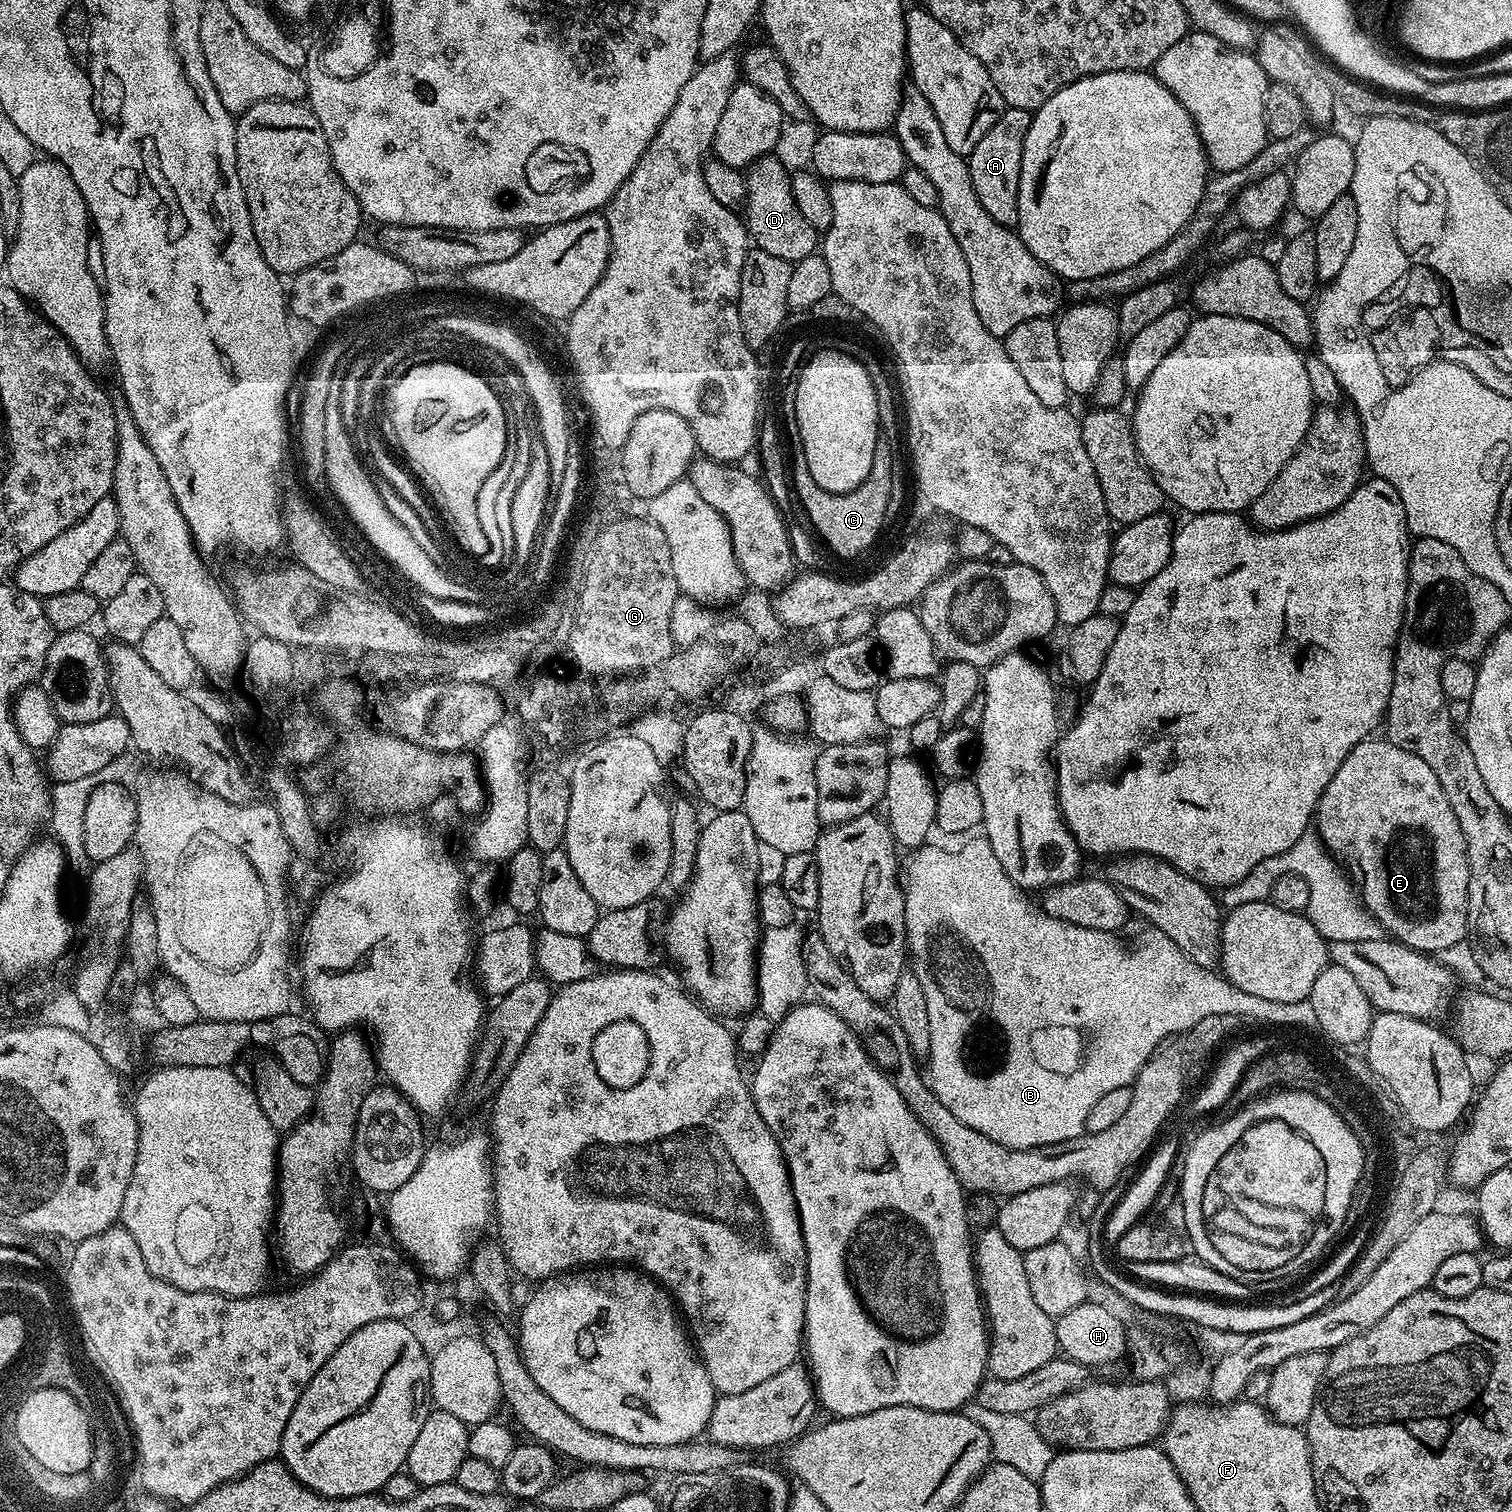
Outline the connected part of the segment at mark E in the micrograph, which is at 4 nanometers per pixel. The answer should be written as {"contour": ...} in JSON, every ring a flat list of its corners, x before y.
{"contour":[[1369,738,1363,740,1338,766,1338,774,1330,778,1330,786,1322,794,1320,804,1316,808,1314,817,1315,827,1318,829,1318,835,1324,845,1335,852,1340,846,1346,846,1346,850,1354,851,1352,862,1355,867,1360,867,1360,884,1358,890,1362,895,1362,903,1367,908,1369,915,1373,916,1384,928,1385,933,1391,939,1405,944,1408,948,1413,948,1416,952,1427,952,1429,954,1439,954,1447,947,1454,946,1455,943,1462,943,1466,940,1468,934,1468,891,1470,890,1470,866,1468,865,1468,855,1466,854,1466,838,1462,834,1462,826,1458,826,1458,818,1451,809,1451,804,1446,793,1442,790,1442,785,1438,782,1437,774,1430,770,1430,766,1422,760,1418,754,1410,753,1404,750,1402,746,1392,743,1387,738]]}

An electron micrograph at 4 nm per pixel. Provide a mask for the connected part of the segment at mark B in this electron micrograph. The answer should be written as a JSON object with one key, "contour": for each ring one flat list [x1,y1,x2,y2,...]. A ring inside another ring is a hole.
{"contour":[[987,838,979,839,962,845,957,852,947,852,944,848,932,848,933,846,918,848,909,855,912,857,905,864,903,861,902,864,904,921,906,922,906,938,908,939,910,964,915,971,918,982,922,982,922,991,926,994,926,1011,930,1018,930,1050,926,1057,926,1063,928,1063,926,1076,930,1081,932,1092,940,1099,942,1106,946,1106,946,1110,950,1110,950,1114,954,1114,954,1118,958,1118,958,1122,966,1122,966,1126,970,1126,970,1130,978,1130,982,1134,986,1134,986,1138,990,1138,994,1142,998,1142,1002,1146,1013,1148,1014,1150,1045,1148,1051,1144,1066,1144,1069,1140,1076,1140,1080,1136,1085,1135,1086,1129,1084,1123,1086,1122,1086,1118,1090,1118,1090,1110,1094,1110,1094,1102,1098,1102,1098,1098,1103,1098,1105,1094,1110,1094,1110,1090,1129,1087,1132,1081,1136,1079,1137,1074,1146,1066,1148,1059,1156,1053,1158,1045,1163,1044,1170,1036,1177,1035,1181,1032,1189,1032,1195,1024,1202,1022,1202,1018,1206,1018,1207,1016,1230,1016,1233,1018,1245,1016,1248,1020,1261,1020,1264,1024,1285,1024,1282,1026,1288,1030,1305,1030,1304,1028,1308,1027,1311,1029,1315,1025,1314,1006,1310,1006,1310,1002,1307,999,1299,1000,1298,1002,1269,1002,1266,998,1257,998,1254,994,1246,994,1246,990,1238,990,1238,986,1234,986,1230,981,1224,979,1223,975,1195,964,1189,956,1182,954,1182,950,1178,950,1178,946,1174,946,1174,942,1170,942,1170,938,1166,938,1166,934,1162,934,1154,927,1149,927,1147,929,1148,932,1142,933,1137,938,1137,948,1123,948,1120,945,1119,939,1121,937,1119,935,1111,932,1103,932,1102,930,1086,930,1086,926,1074,926,1070,922,1064,922,1058,918,1054,918,1050,914,1046,914,1039,907,1032,908,1031,902,1024,897,1027,895,1008,877,1006,870,1002,870,1002,862,998,862,998,858,994,855,994,846,990,846]]}

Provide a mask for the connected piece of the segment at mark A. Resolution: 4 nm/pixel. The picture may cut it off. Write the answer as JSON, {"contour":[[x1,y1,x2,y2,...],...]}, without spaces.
{"contour":[[1005,107,998,122,986,130,986,135,978,141,978,146,966,157,970,170,970,182,974,182,974,194,982,202,986,214,1002,226,1015,229,1018,222,1018,186,1022,170,1022,150,1026,134,1030,130,1033,113,1026,108]]}

